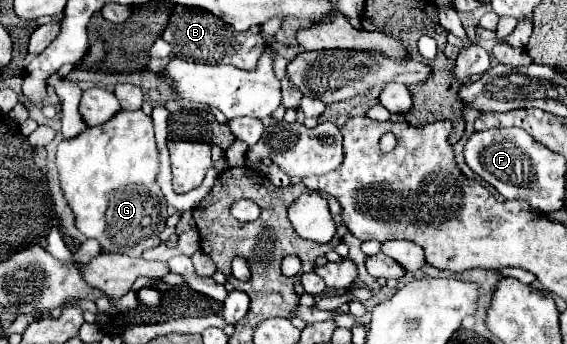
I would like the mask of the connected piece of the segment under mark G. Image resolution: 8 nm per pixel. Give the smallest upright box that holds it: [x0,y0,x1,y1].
[55,110,169,258]

